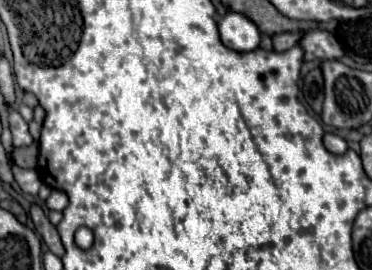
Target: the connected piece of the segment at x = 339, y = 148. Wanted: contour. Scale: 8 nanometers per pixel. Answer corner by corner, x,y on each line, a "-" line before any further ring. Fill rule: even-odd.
324,134
324,146
332,154
344,154
346,148
348,148
346,142
340,136
336,136
336,134

